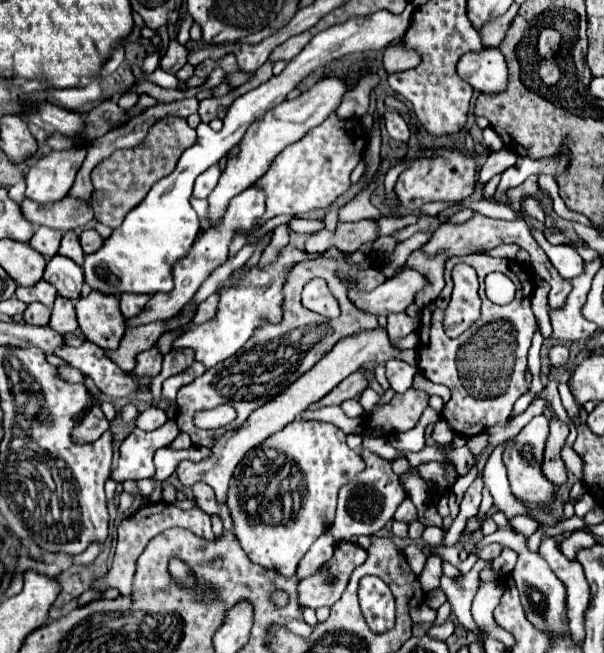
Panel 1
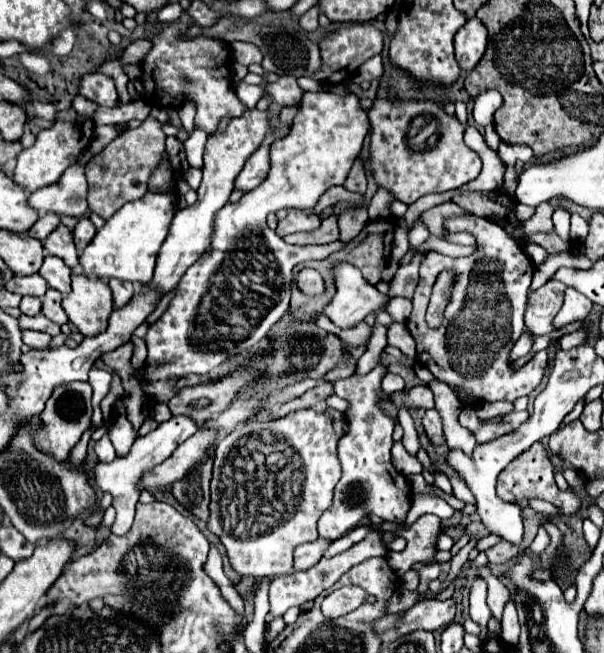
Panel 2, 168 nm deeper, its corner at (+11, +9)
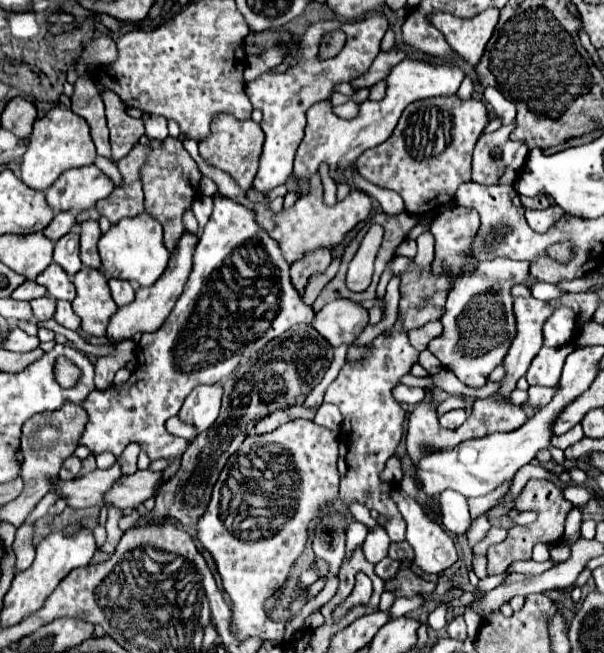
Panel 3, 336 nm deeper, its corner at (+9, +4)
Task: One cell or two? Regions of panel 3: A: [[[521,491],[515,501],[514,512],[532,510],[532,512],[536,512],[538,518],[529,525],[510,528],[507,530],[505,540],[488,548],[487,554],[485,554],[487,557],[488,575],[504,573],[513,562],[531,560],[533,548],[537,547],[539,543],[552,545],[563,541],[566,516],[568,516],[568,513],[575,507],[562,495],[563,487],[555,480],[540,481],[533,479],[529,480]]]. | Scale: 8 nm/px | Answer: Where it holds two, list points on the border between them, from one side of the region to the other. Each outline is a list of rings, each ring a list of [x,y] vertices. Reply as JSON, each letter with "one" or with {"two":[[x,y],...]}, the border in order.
{"A":"one"}

